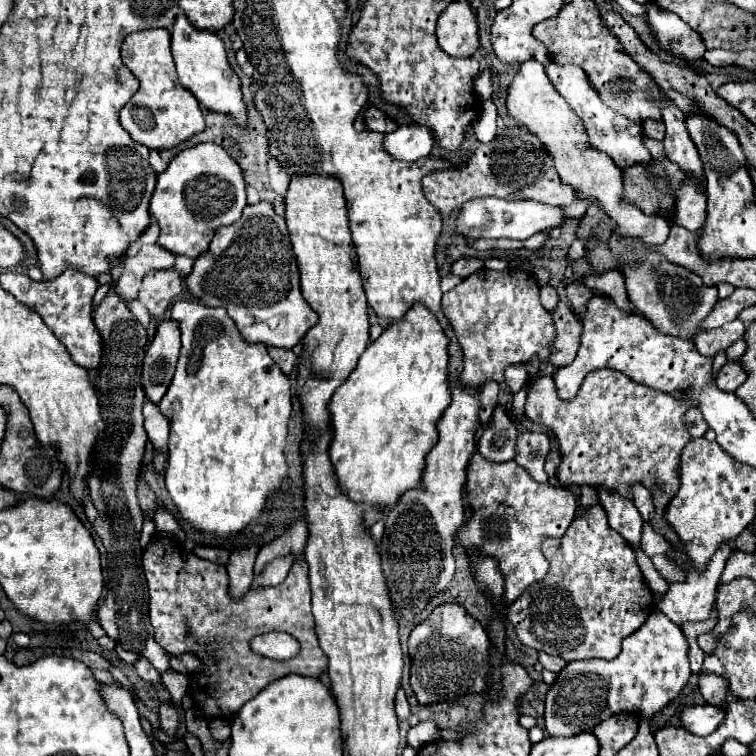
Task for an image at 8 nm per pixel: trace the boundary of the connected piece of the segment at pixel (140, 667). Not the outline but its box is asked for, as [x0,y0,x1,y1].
[134,656,160,682]

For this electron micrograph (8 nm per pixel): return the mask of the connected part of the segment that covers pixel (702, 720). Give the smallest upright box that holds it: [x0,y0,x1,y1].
[680,704,726,736]

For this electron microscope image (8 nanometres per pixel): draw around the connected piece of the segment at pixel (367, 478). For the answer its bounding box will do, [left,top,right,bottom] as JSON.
[328,304,452,506]

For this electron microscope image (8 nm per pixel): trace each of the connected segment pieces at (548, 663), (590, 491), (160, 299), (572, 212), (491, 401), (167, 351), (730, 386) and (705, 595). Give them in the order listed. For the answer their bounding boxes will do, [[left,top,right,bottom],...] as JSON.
[[538,652,566,672],[580,486,598,508],[138,270,182,318],[566,198,588,218],[480,382,499,424],[144,320,180,404],[716,362,746,392],[658,544,732,626]]

